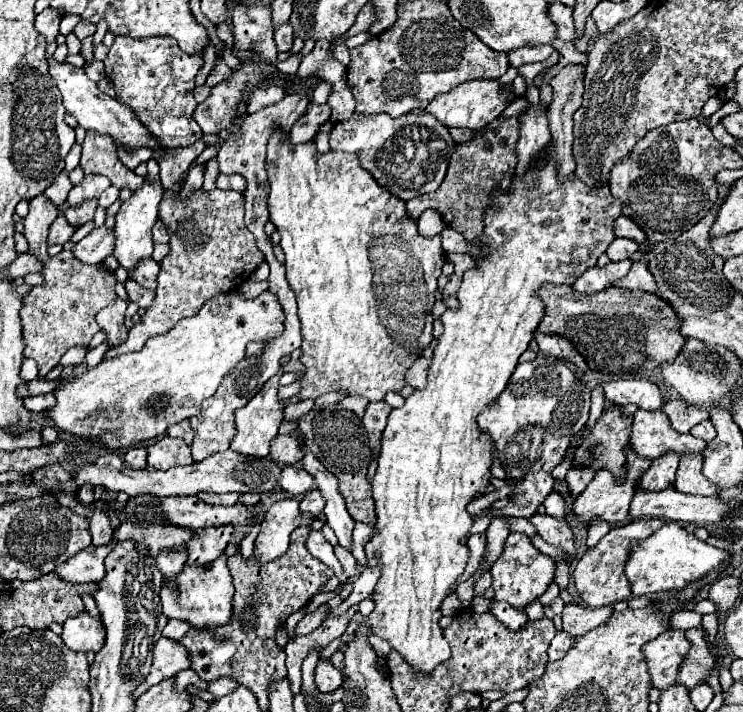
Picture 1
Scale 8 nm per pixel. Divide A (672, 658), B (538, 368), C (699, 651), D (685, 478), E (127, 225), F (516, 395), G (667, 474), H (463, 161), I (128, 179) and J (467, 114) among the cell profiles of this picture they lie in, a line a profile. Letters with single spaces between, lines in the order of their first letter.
A
B F
C
D
E
G
H
I
J

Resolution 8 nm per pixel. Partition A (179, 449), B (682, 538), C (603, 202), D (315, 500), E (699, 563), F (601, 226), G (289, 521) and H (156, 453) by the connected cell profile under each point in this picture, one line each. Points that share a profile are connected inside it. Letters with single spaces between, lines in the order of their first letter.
A H
B E
C F
D
G

